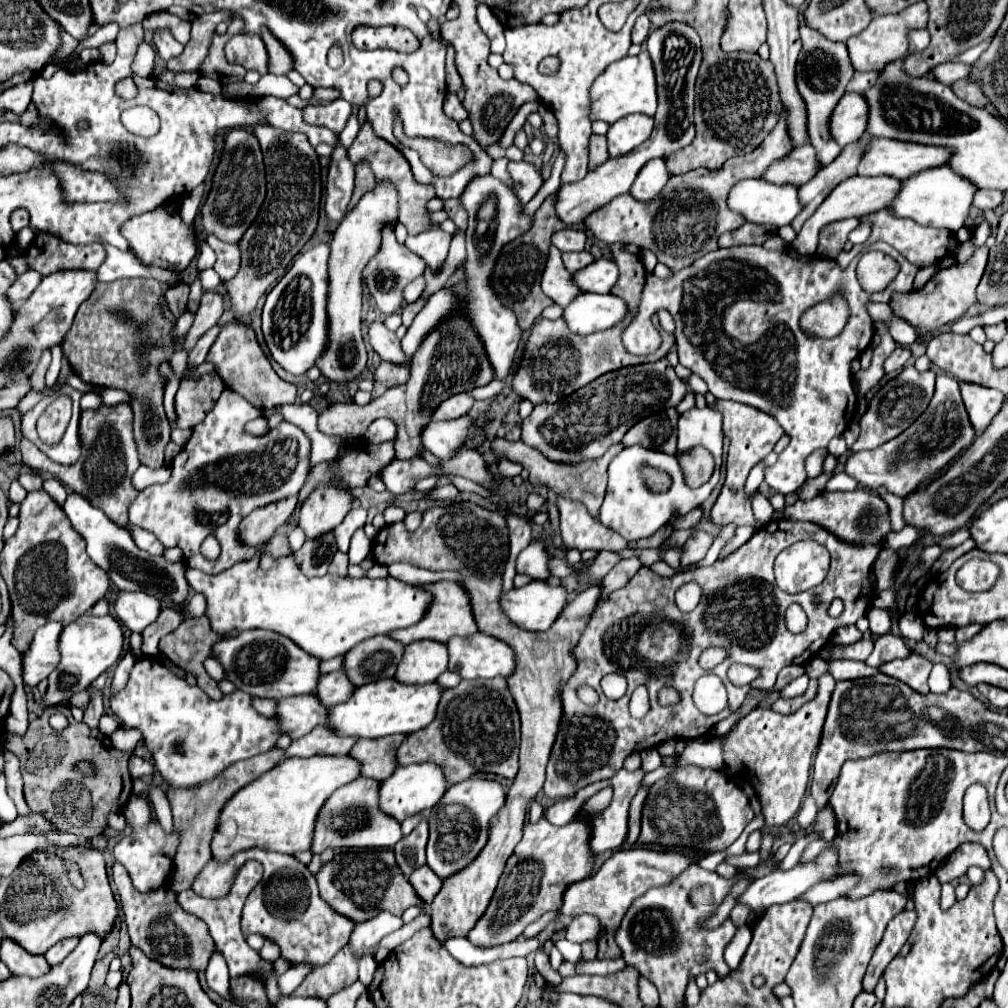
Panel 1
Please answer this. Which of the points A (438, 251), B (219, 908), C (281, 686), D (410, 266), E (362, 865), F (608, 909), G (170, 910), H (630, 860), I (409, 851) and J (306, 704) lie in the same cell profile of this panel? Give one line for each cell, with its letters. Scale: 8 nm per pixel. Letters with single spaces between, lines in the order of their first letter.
A
B
C
D
E
F H
G
I
J

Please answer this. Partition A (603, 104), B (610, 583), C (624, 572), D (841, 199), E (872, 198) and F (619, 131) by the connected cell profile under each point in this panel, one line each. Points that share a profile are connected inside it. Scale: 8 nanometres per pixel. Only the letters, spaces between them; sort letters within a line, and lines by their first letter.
A
B C
D E
F

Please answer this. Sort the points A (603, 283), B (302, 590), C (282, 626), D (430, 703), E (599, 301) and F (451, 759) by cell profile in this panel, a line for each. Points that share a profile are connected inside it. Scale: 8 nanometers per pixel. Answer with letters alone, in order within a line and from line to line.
A
B C
D
E
F

